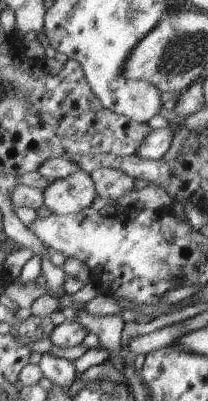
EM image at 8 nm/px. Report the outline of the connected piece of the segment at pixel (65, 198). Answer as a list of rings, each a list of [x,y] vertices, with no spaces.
[[[80,169],[66,178],[51,179],[49,187],[42,190],[42,192],[44,206],[52,214],[78,214],[87,208],[91,208],[93,202],[100,202],[88,173]]]

